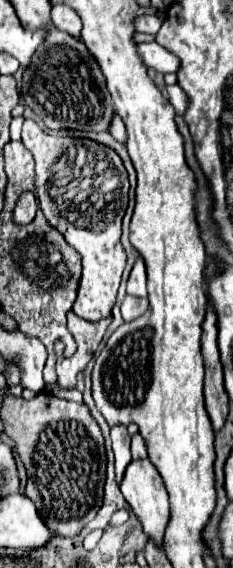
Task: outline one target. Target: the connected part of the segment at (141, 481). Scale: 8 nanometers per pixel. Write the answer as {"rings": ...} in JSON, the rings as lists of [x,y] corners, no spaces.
{"rings":[[[149,458],[131,460],[131,464],[127,466],[123,480],[121,480],[121,492],[123,492],[125,500],[129,502],[131,510],[139,516],[143,530],[149,536],[149,540],[163,548],[163,534],[165,534],[167,514],[169,514],[169,500],[167,500],[169,496],[167,496],[167,490],[163,486],[163,480],[161,480],[157,468],[153,466],[153,462]]]}

